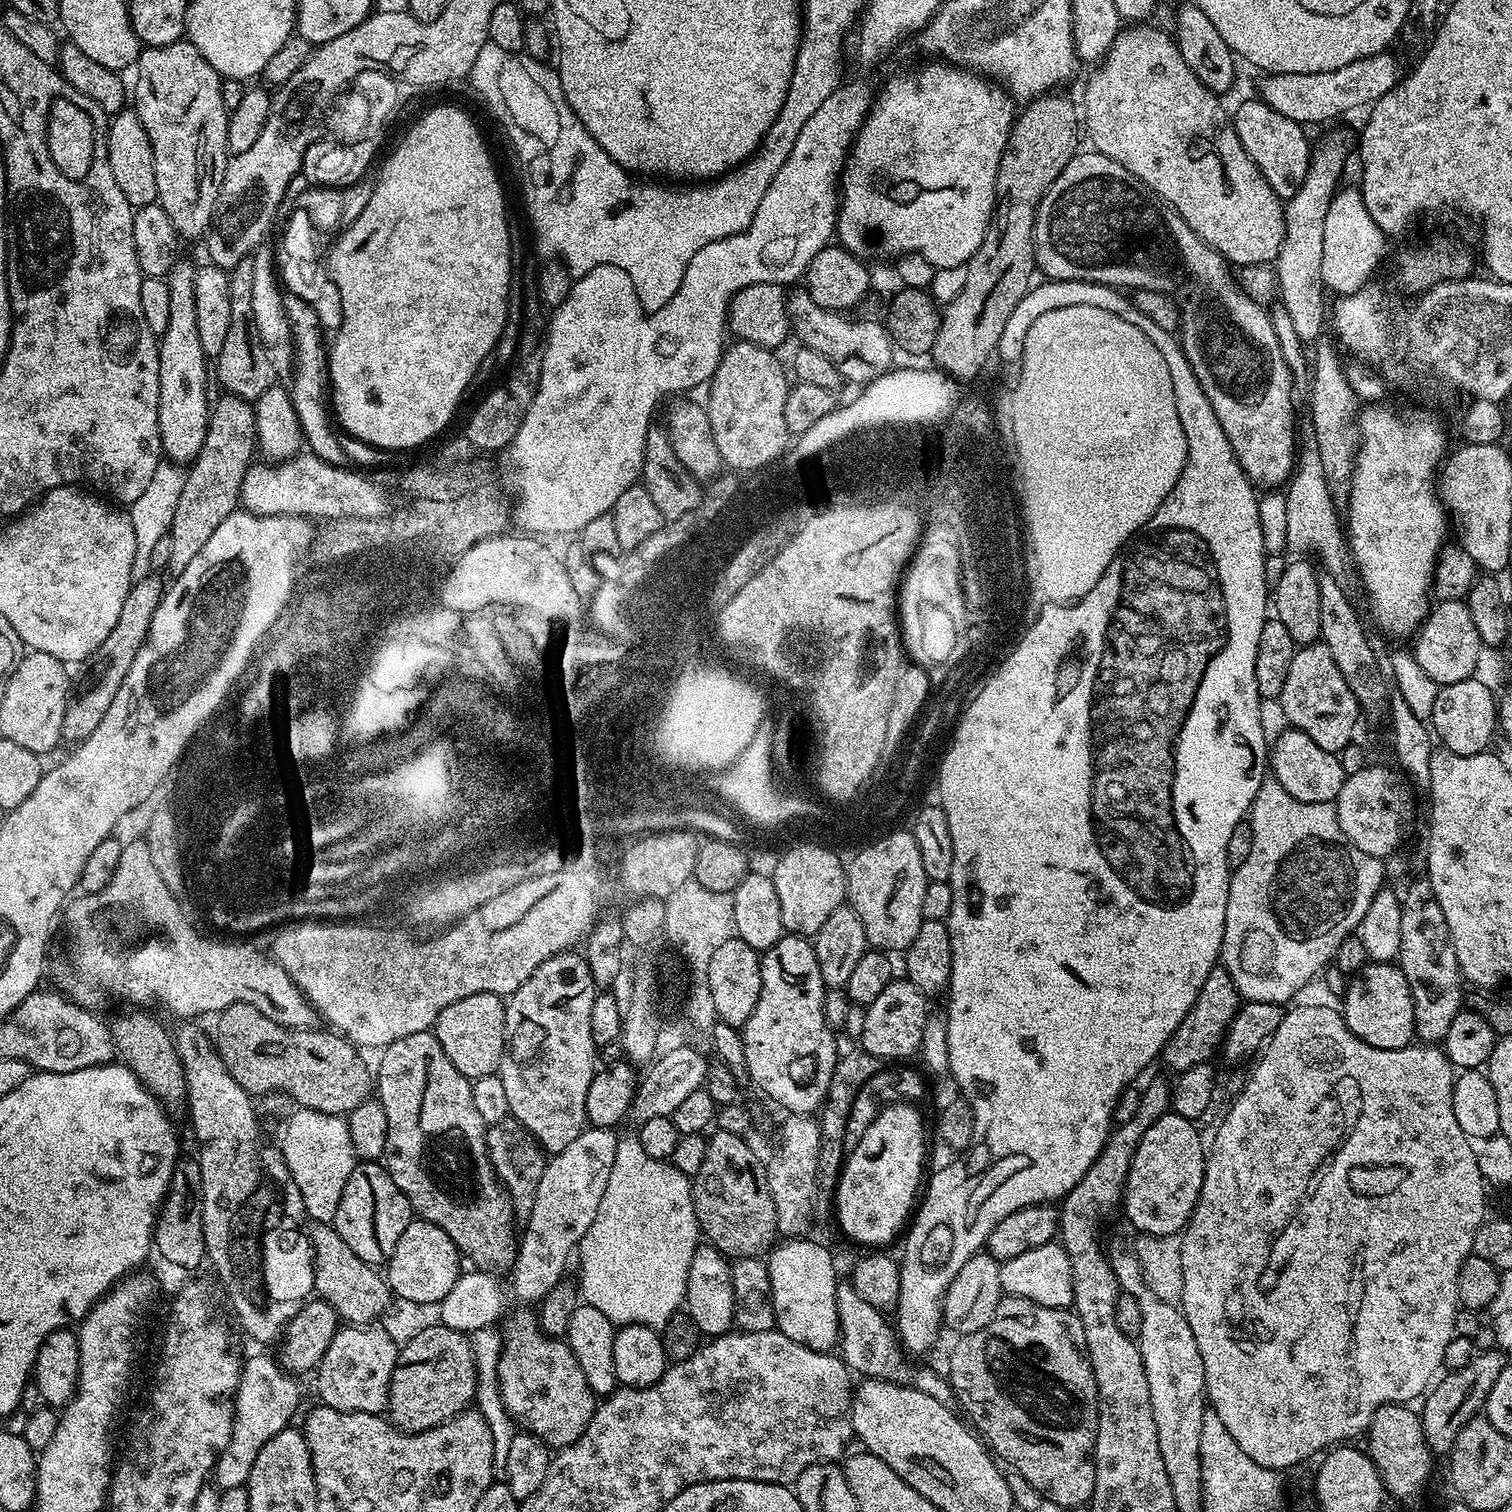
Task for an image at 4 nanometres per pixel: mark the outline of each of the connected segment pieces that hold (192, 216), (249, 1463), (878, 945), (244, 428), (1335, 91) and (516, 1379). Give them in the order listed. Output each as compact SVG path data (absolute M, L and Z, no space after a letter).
M187 39L175 40L170 46L161 48L145 47L141 51L140 57L135 62L134 73L136 72L136 104L134 110L150 138L150 146L154 150L154 178L158 182L158 202L170 214L170 222L174 222L176 232L185 241L192 240L195 236L203 237L212 226L212 215L216 212L216 199L222 186L222 178L228 169L230 153L228 150L228 118L229 112L222 106L222 90L220 89L221 76L198 54L198 50L193 44L188 43Z
M252 1356L247 1361L243 1361L240 1385L236 1388L235 1408L233 1410L233 1430L230 1434L229 1444L226 1454L221 1455L216 1461L214 1469L214 1480L216 1476L217 1489L238 1488L248 1483L248 1477L252 1474L252 1468L256 1464L258 1454L264 1451L264 1445L270 1443L274 1437L284 1428L289 1427L292 1415L296 1412L296 1407L300 1404L300 1388L292 1380L283 1367L280 1367L266 1356Z
M890 833L888 840L876 844L876 848L868 848L846 864L846 900L854 914L858 914L858 922L862 922L862 930L866 930L873 949L888 954L903 953L914 942L914 934L918 934L918 926L924 920L922 906L929 878L926 870L922 870L922 856L916 856L917 846L908 836Z
M231 394L221 397L217 404L215 401L211 405L202 450L187 469L182 494L178 494L178 506L174 510L174 522L170 529L174 551L168 563L168 568L176 574L188 569L198 550L214 538L214 530L218 530L218 526L222 526L222 522L237 511L241 503L242 482L254 463L252 455L256 456L258 452L253 405Z
M1385 50L1358 62L1350 62L1338 70L1318 74L1270 72L1263 79L1258 96L1266 106L1278 110L1278 114L1286 114L1286 118L1294 122L1311 126L1320 124L1323 120L1330 120L1342 112L1352 112L1363 104L1375 104L1401 83L1402 71L1400 72L1400 64L1392 50Z
M520 1308L517 1312L510 1312L503 1317L504 1328L499 1329L502 1343L496 1371L496 1383L502 1394L504 1409L523 1431L533 1432L549 1449L569 1448L592 1421L598 1397L590 1390L590 1382L586 1382L586 1374L582 1374L582 1366L578 1366L578 1358L574 1358L567 1342L541 1332L535 1311L527 1312L526 1309Z

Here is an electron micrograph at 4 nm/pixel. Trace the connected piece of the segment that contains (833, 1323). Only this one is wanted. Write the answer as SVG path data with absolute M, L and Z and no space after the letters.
M785 1239L777 1243L767 1257L776 1328L782 1334L786 1334L786 1338L810 1350L831 1353L837 1347L840 1338L840 1323L836 1309L836 1264L822 1245L815 1244L810 1239Z

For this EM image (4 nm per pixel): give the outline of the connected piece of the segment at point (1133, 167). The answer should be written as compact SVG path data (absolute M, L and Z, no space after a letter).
M1136 22L1131 26L1121 27L1113 39L1112 45L1108 48L1108 53L1093 67L1096 69L1093 70L1092 77L1089 78L1088 85L1084 88L1084 108L1082 104L1082 120L1083 123L1084 120L1088 123L1088 136L1092 139L1091 147L1095 151L1101 152L1103 156L1114 158L1114 162L1121 164L1135 180L1148 187L1157 201L1163 202L1167 207L1175 210L1186 222L1186 226L1190 226L1190 230L1194 230L1194 234L1198 234L1198 238L1202 238L1202 242L1206 242L1218 254L1222 254L1229 265L1271 265L1282 246L1284 237L1284 204L1280 197L1274 194L1270 182L1266 182L1266 178L1262 178L1262 174L1258 170L1258 166L1254 166L1250 154L1246 154L1236 133L1236 127L1232 125L1229 109L1227 112L1220 105L1221 97L1217 93L1211 92L1198 78L1198 74L1194 74L1194 70L1190 70L1190 66L1186 66L1186 58L1182 58L1175 39L1169 33L1167 36L1166 33L1159 32L1156 28L1147 28L1147 26L1147 23Z

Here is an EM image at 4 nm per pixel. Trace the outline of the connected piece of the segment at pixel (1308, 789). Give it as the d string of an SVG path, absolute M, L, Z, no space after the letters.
M1291 726L1270 744L1270 768L1275 779L1294 798L1314 802L1315 804L1332 804L1338 798L1346 779L1342 770L1342 762L1337 753L1322 750L1310 734Z

